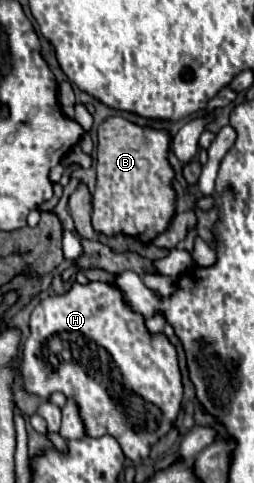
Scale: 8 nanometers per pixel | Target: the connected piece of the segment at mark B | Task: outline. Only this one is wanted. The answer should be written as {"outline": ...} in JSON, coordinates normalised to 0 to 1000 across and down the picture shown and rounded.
{"outline":[[[476,240],[421,244],[390,261],[390,298],[382,298],[382,385],[366,398],[366,472],[413,484],[484,480],[500,489],[555,493],[555,501],[594,501],[618,484],[634,484],[665,455],[689,443],[689,402],[673,393],[673,373],[689,364],[681,348],[657,331],[665,277],[650,269],[555,265],[539,257],[500,253]]]}

